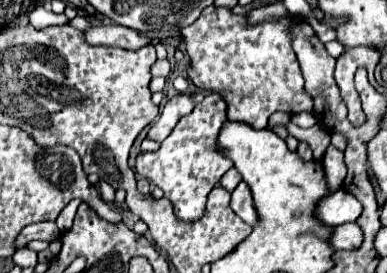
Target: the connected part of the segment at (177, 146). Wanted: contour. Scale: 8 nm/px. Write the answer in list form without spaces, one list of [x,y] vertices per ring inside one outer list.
[[[210,93],[188,117],[182,117],[176,123],[176,129],[172,129],[158,151],[140,153],[136,159],[136,171],[164,191],[164,197],[172,203],[180,221],[198,221],[204,215],[210,189],[214,189],[220,177],[232,167],[232,161],[216,151],[216,135],[224,121],[226,103],[218,93]]]

